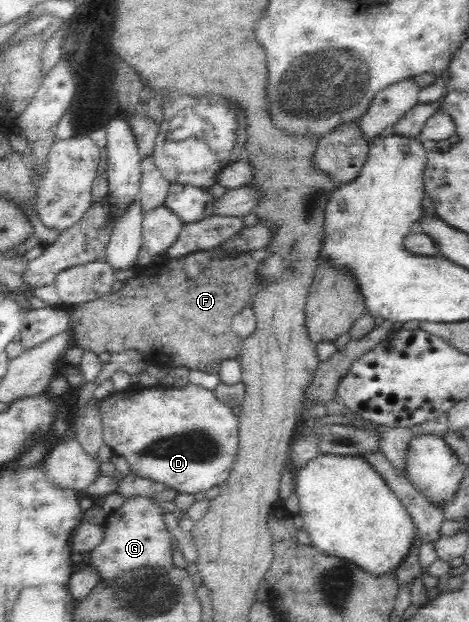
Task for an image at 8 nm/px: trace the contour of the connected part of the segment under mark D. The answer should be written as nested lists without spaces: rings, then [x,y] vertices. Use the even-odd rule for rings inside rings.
[[[189,383],[180,388],[143,387],[141,391],[130,386],[122,392],[97,399],[96,414],[103,427],[103,443],[113,454],[126,460],[130,472],[139,478],[165,483],[181,494],[197,494],[223,484],[229,476],[239,442],[239,422],[231,408],[221,404],[212,390]]]

